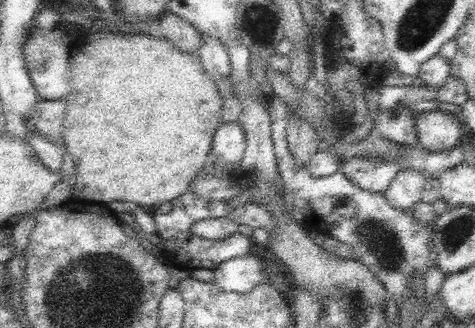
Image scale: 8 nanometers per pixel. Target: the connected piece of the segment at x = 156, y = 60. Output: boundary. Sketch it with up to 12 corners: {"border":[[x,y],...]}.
{"border":[[98,32],[71,58],[72,198],[171,203],[224,98],[198,51]]}

